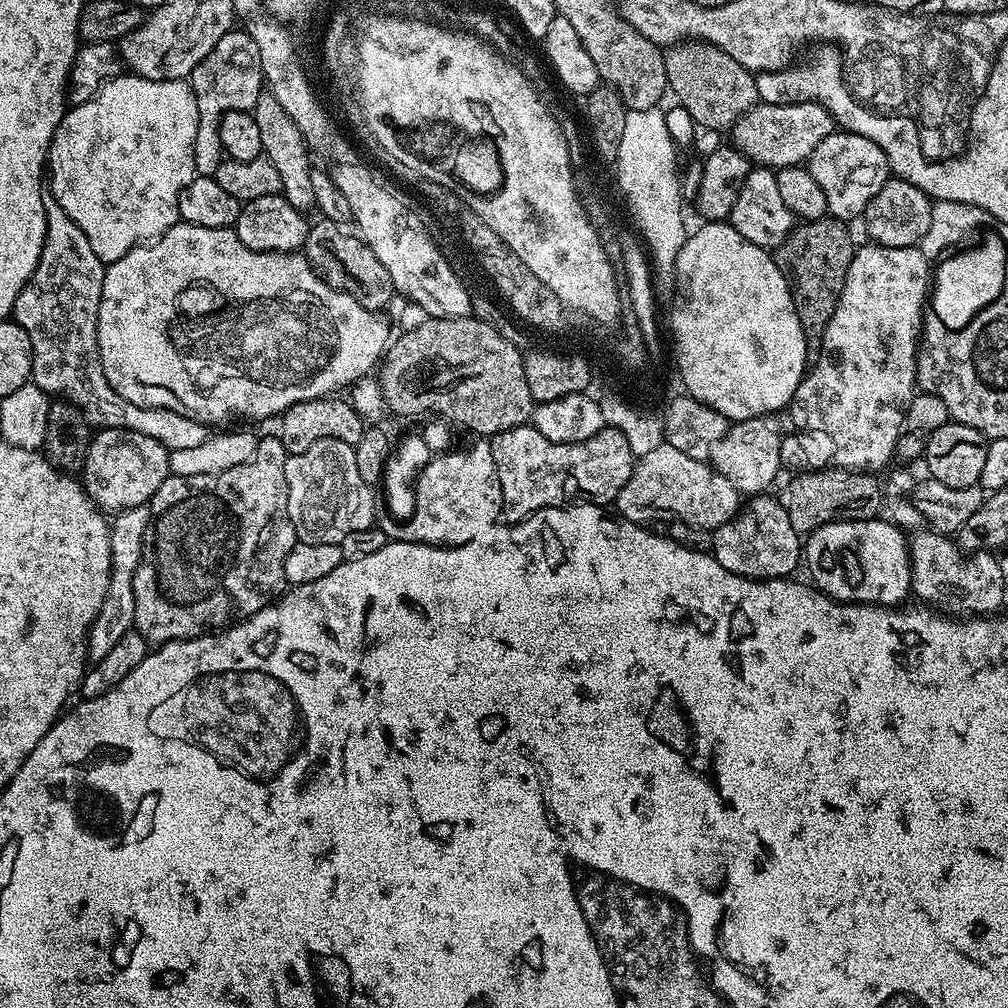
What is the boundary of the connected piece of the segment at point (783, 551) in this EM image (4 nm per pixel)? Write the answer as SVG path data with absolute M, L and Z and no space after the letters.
M756 494L743 505L730 522L718 526L712 532L711 556L718 566L730 570L730 574L745 576L751 580L782 580L793 575L792 572L802 560L802 536L790 523L790 514L784 509L783 499L775 500L772 494Z

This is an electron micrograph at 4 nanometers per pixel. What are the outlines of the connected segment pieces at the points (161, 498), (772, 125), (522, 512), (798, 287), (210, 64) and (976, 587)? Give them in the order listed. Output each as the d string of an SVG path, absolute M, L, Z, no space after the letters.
M261 435L256 446L255 456L245 464L239 464L230 470L222 470L218 474L194 474L193 476L169 474L162 482L162 486L158 486L158 490L152 495L150 501L153 513L142 541L142 558L138 562L134 574L134 628L135 631L142 634L142 638L148 640L149 645L168 644L171 640L194 640L197 636L215 633L217 630L223 629L229 622L247 620L249 616L262 610L267 604L273 603L285 591L286 554L290 554L290 550L298 543L296 531L290 522L288 513L288 491L286 490L284 467L289 455L290 453L282 446L279 435Z
M802 100L798 104L765 104L757 102L749 112L737 118L730 129L731 143L747 156L753 165L779 170L803 165L812 151L838 125L832 115L815 100Z
M531 426L511 428L491 437L494 454L494 470L498 470L498 482L502 486L504 499L503 519L508 522L525 520L533 512L543 508L562 508L565 504L583 502L608 506L616 499L616 495L626 486L632 473L634 455L630 444L618 429L605 426L594 438L586 438L573 444L555 444L550 438L542 438L538 430Z
M825 218L805 220L793 227L792 233L774 249L776 265L782 270L794 298L794 310L806 338L808 364L818 362L820 343L826 334L826 326L838 306L846 274L850 270L854 243L848 233L849 225L843 220Z
M243 30L227 32L198 62L190 77L192 93L198 102L198 134L194 134L194 166L196 175L215 177L222 159L220 146L220 120L230 110L252 112L258 98L265 91L264 71L258 58L258 46L254 46L254 38Z
M923 531L911 537L908 550L912 560L912 592L920 599L917 601L953 618L987 618L999 613L1006 604L999 559L988 550L973 552L969 558L951 535Z

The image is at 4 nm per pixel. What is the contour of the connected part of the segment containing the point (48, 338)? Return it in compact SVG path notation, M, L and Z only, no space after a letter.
M54 202L46 207L46 236L34 274L22 286L12 308L17 324L30 334L32 379L49 397L67 400L86 417L93 429L121 428L146 434L169 450L202 446L210 437L209 425L194 422L174 410L139 408L122 398L106 382L98 354L98 306L102 298L104 261L94 254L86 234L70 222L66 210Z

